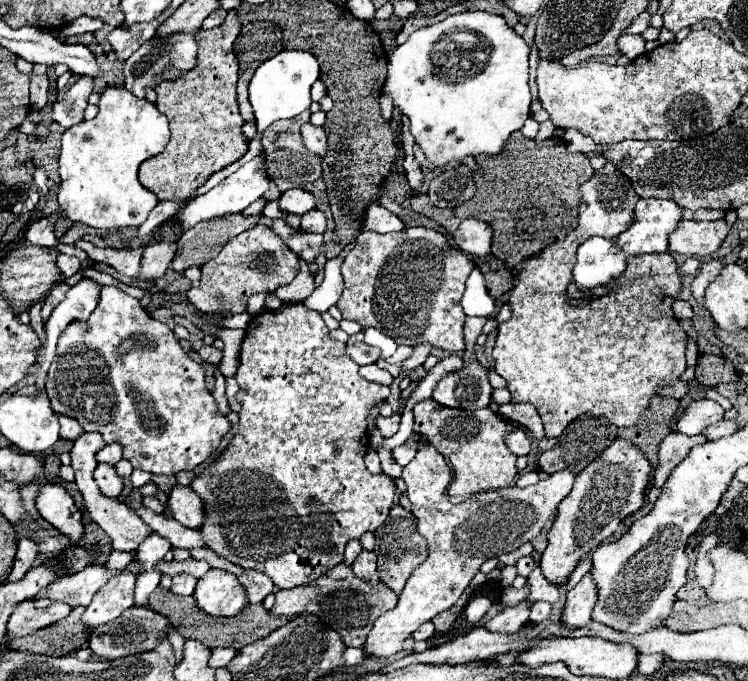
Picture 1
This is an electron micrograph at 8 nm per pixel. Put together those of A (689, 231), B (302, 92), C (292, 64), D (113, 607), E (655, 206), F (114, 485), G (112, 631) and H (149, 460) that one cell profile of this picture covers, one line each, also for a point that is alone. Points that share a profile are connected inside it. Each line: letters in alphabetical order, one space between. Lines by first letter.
A
B C
D
E
F
G
H

